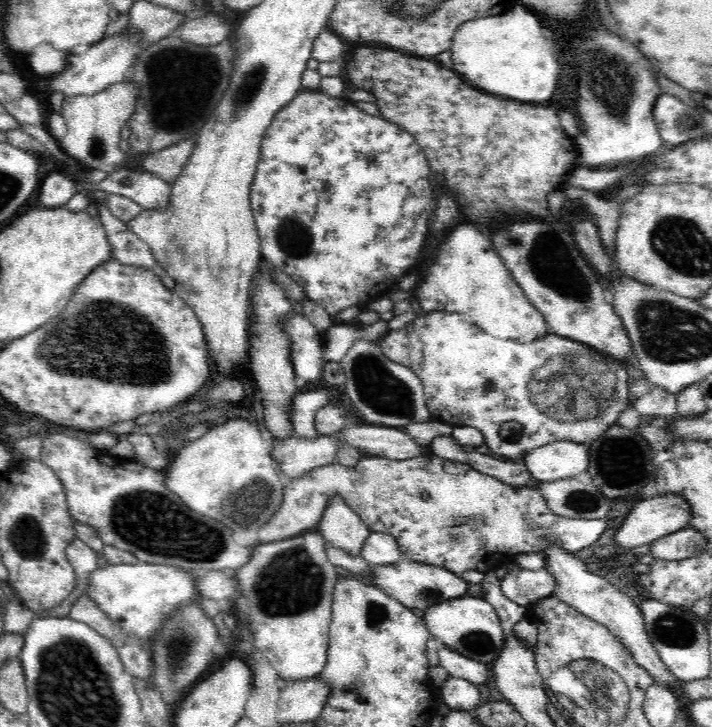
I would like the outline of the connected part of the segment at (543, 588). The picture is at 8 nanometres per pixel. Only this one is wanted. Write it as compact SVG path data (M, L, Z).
M546 567L540 570L507 571L500 582L504 596L526 608L537 600L549 597L556 588L554 575Z

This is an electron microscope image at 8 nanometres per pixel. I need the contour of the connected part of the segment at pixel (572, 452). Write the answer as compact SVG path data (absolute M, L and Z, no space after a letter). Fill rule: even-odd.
M557 440L533 448L525 454L523 459L537 482L552 482L575 477L588 470L590 444Z

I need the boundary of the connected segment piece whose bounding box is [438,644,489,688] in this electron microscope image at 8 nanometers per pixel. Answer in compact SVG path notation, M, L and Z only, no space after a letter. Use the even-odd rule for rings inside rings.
M443 645L439 647L438 652L440 665L446 669L449 676L465 678L484 688L489 681L489 665L464 657L455 650Z

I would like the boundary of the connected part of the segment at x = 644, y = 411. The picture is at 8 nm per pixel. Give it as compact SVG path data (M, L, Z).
M656 386L653 390L644 392L634 406L642 418L668 418L677 414L677 396Z

